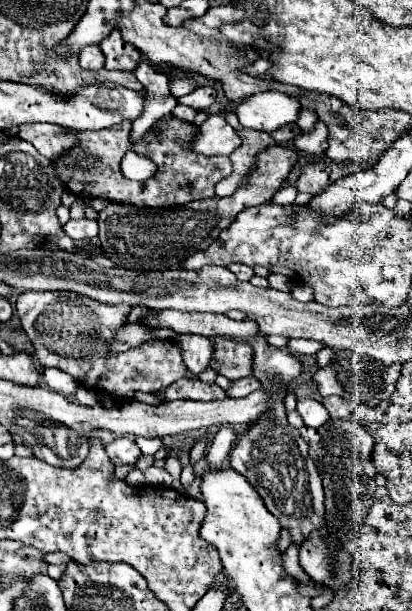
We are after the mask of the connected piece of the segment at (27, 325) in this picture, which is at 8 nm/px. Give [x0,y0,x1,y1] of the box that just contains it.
[16,291,186,405]

